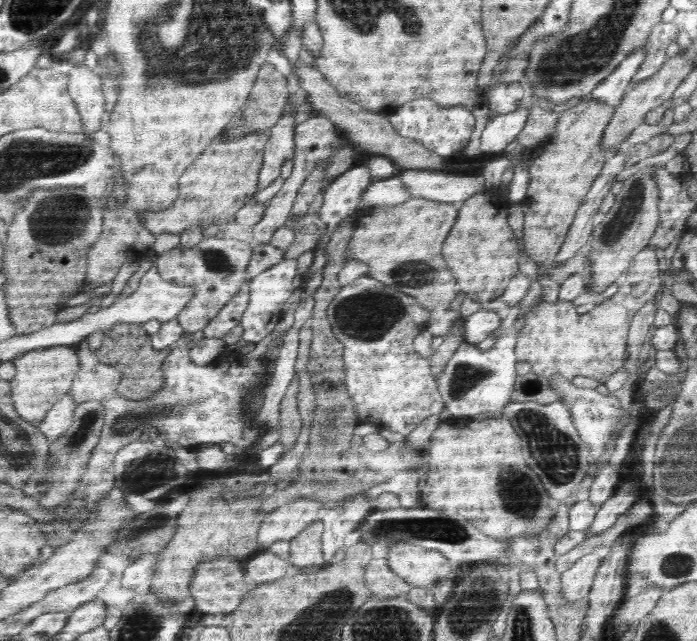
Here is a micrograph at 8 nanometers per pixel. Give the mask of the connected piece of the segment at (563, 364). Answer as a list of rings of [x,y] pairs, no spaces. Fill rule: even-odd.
[[[646,247],[631,260],[618,292],[604,300],[592,312],[578,316],[572,302],[554,304],[540,302],[524,314],[525,328],[518,333],[514,354],[518,362],[529,362],[531,371],[549,380],[554,373],[572,380],[574,376],[586,376],[606,382],[618,368],[623,367],[623,358],[628,346],[630,324],[636,312],[663,290],[656,252]]]

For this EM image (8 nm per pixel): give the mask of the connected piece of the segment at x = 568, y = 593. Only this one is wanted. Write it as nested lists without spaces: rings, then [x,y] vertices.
[[[595,551],[578,559],[572,568],[562,572],[560,583],[562,583],[562,597],[568,602],[587,598],[598,567],[602,559]]]

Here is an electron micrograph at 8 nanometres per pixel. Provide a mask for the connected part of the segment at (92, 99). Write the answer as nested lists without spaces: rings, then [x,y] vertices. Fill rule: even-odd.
[[[76,64],[76,66],[72,66],[72,70],[70,70],[70,74],[68,74],[68,92],[70,92],[70,96],[72,100],[76,102],[76,108],[80,110],[80,116],[82,116],[82,133],[84,135],[88,135],[88,137],[93,138],[93,134],[100,130],[102,126],[104,126],[104,122],[106,122],[104,116],[104,96],[102,96],[102,80],[100,80],[100,76],[96,74],[96,72],[92,72],[92,70],[88,70],[85,64]]]

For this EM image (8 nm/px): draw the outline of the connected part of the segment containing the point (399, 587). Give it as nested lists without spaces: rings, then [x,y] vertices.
[[[373,558],[372,562],[366,567],[364,580],[366,580],[366,588],[372,594],[380,594],[380,596],[400,596],[404,592],[410,590],[408,582],[402,580],[386,562],[384,558]]]

